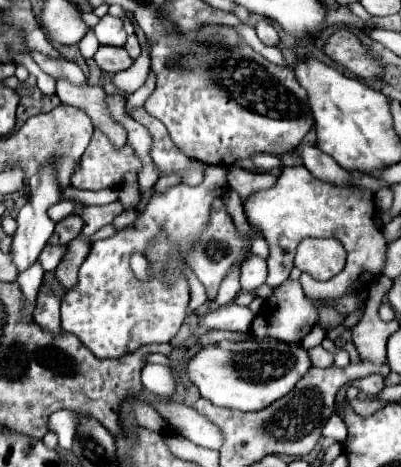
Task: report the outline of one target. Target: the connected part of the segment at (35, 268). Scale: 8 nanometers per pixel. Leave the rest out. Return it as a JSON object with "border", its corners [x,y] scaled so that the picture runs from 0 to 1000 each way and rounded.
{"border":[[[92,557],[92,565],[77,565],[72,578],[62,578],[57,587],[47,587],[42,604],[47,604],[47,612],[52,612],[62,638],[72,642],[72,655],[67,655],[62,664],[82,664],[82,660],[87,660],[87,638],[92,638],[97,612],[107,608],[107,587],[112,587],[112,578],[107,578],[107,570],[97,565],[97,557]]]}

